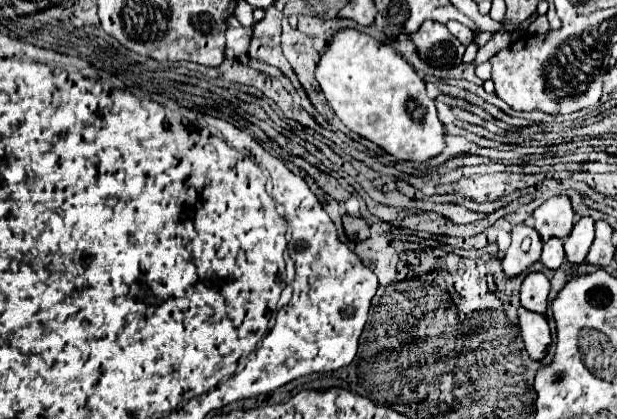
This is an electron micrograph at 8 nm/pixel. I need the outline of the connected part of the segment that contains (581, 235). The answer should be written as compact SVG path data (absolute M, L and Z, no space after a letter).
M589 216L577 218L577 222L573 224L571 234L565 240L567 260L573 262L573 264L583 262L591 242L593 242L593 218L589 218Z

